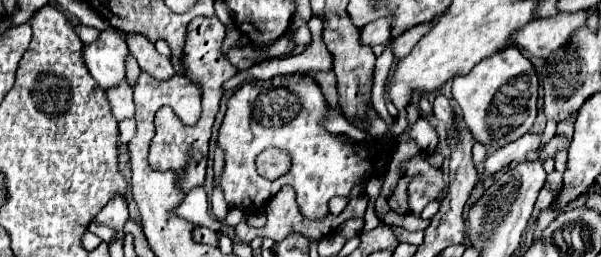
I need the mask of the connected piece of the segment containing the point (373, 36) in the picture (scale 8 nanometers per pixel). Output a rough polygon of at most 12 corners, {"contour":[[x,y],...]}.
{"contour":[[390,18],[366,24],[360,32],[364,46],[390,42]]}

